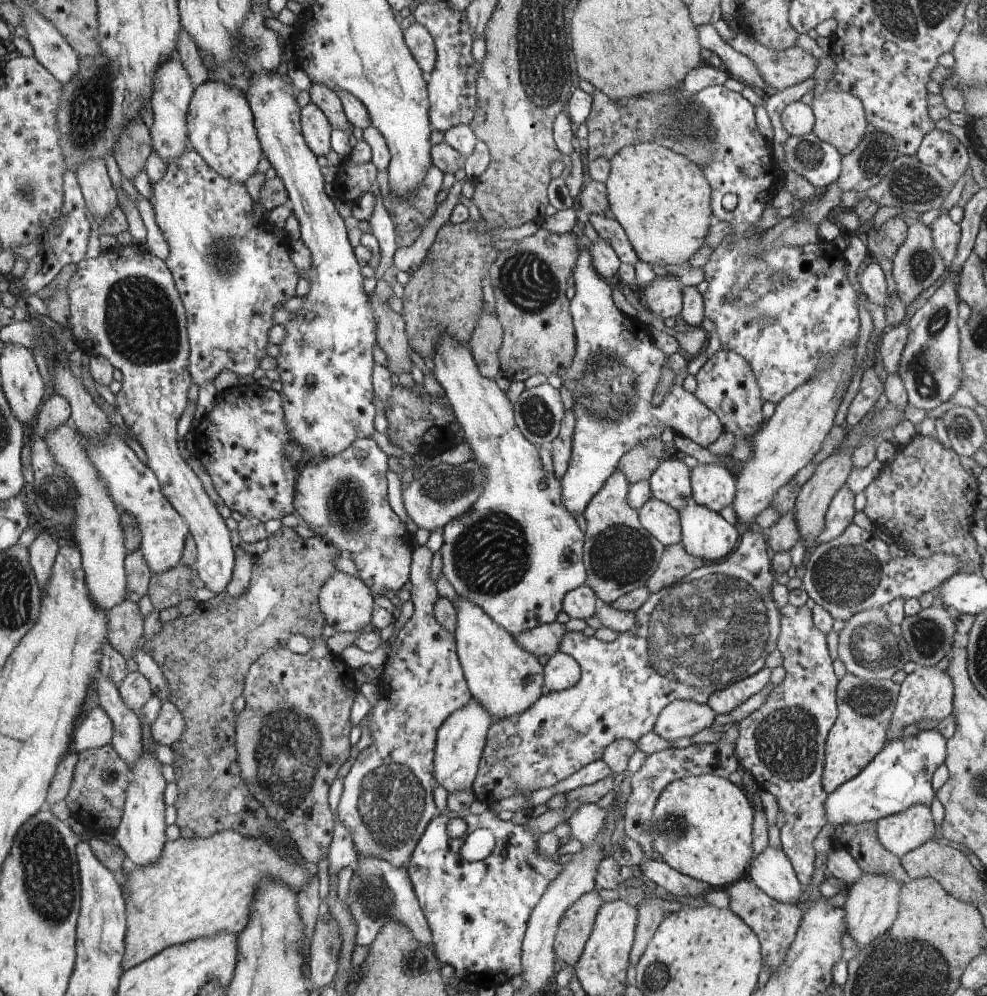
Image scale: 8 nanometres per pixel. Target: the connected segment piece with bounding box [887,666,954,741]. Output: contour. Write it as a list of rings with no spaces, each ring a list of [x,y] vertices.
[[[918,666],[914,672],[907,675],[899,685],[899,693],[896,697],[895,709],[892,713],[892,722],[888,728],[887,740],[893,740],[892,734],[898,730],[904,730],[910,724],[920,724],[924,720],[944,720],[953,714],[954,686],[947,672],[936,666]]]

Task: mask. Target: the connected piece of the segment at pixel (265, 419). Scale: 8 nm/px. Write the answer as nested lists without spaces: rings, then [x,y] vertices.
[[[258,382],[250,383],[249,385],[241,384],[240,386],[234,386],[229,390],[217,392],[213,410],[199,418],[195,432],[197,441],[195,448],[196,452],[194,452],[193,456],[202,462],[202,466],[204,466],[208,471],[208,474],[210,474],[210,478],[212,478],[216,492],[220,494],[224,504],[228,506],[231,511],[236,510],[236,512],[239,512],[243,517],[258,518],[263,523],[272,519],[276,520],[276,518],[282,519],[287,514],[294,513],[294,510],[296,509],[296,488],[294,486],[294,483],[297,481],[296,464],[302,460],[303,450],[302,446],[298,446],[297,440],[293,438],[293,434],[290,431],[289,422],[285,416],[284,400],[282,399],[280,392],[263,387]]]

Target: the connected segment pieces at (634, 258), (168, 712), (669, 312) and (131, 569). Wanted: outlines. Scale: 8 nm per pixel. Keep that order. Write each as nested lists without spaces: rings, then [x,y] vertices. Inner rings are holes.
[[[590,214],[589,220],[594,230],[604,242],[611,246],[621,258],[624,264],[634,265],[639,261],[637,251],[634,250],[633,243],[630,242],[625,228],[615,218],[609,218],[601,214]]]
[[[168,700],[162,703],[161,714],[158,720],[152,724],[151,736],[157,744],[174,746],[185,736],[186,724],[181,706]]]
[[[676,277],[655,278],[642,292],[642,302],[654,314],[664,318],[674,318],[682,308],[682,290]]]
[[[142,550],[129,552],[125,559],[125,568],[128,572],[127,600],[140,602],[140,598],[147,594],[149,580],[152,575],[150,566],[142,554]]]

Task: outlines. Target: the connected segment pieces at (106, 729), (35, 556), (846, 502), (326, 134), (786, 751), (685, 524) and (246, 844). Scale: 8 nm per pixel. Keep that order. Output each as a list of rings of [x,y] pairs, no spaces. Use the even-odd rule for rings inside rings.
[[[96,706],[78,723],[78,730],[74,730],[74,746],[72,750],[82,752],[90,748],[97,749],[110,745],[113,740],[114,725],[110,717],[102,708]]]
[[[47,531],[38,534],[29,546],[29,558],[36,572],[37,581],[42,582],[42,590],[46,588],[52,576],[52,566],[59,548],[58,542]]]
[[[846,484],[834,494],[826,511],[826,526],[824,526],[822,534],[816,538],[816,544],[812,551],[822,542],[830,542],[830,540],[838,538],[850,526],[852,517],[856,514],[856,510],[854,510],[855,496],[856,494]]]
[[[308,103],[301,108],[301,126],[310,150],[318,156],[330,152],[330,121],[317,103]]]
[[[786,604],[782,607],[781,610],[781,625],[782,632],[777,640],[777,649],[783,656],[782,665],[786,670],[786,676],[783,682],[773,688],[767,697],[766,701],[760,706],[760,708],[756,709],[752,713],[749,714],[748,717],[741,720],[738,725],[738,738],[736,738],[735,742],[735,751],[737,757],[739,758],[739,763],[742,765],[742,769],[744,771],[750,772],[752,776],[754,776],[754,780],[762,792],[770,792],[773,794],[777,800],[778,805],[776,807],[776,811],[782,812],[784,816],[786,816],[786,824],[781,828],[781,844],[783,846],[783,850],[789,856],[791,861],[793,862],[794,872],[796,872],[796,876],[798,880],[802,883],[802,886],[807,889],[807,885],[812,882],[812,874],[814,872],[814,862],[816,856],[816,850],[814,850],[814,839],[818,836],[822,827],[827,823],[826,821],[826,806],[824,803],[828,798],[828,792],[824,790],[824,786],[822,786],[822,773],[824,768],[824,757],[825,757],[825,744],[826,737],[830,732],[832,726],[834,726],[834,722],[838,718],[838,705],[837,705],[837,696],[836,696],[836,686],[839,682],[836,674],[834,673],[834,668],[832,667],[832,657],[829,653],[829,648],[827,645],[827,635],[824,632],[820,632],[816,626],[814,626],[812,611],[808,608],[807,605],[802,605],[801,607],[795,607],[793,605]]]
[[[694,502],[680,512],[683,536],[681,544],[691,555],[705,559],[706,564],[709,564],[725,559],[737,547],[742,535],[741,529],[726,522],[719,513]]]
[[[228,829],[213,834],[208,838],[187,839],[180,837],[170,841],[161,860],[150,866],[130,866],[125,874],[126,914],[128,915],[128,932],[125,936],[124,970],[148,960],[155,954],[172,945],[184,944],[198,938],[210,938],[225,932],[240,934],[249,924],[252,916],[254,894],[261,885],[262,878],[274,878],[286,882],[298,891],[314,880],[314,874],[306,868],[306,863],[294,848],[288,846],[288,853],[282,856],[270,839],[263,836],[258,838],[247,837],[242,832]]]

